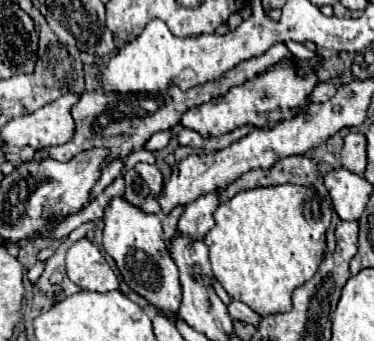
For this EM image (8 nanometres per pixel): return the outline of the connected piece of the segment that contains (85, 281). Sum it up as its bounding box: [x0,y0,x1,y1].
[65,238,119,292]

